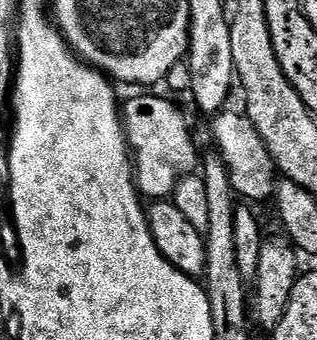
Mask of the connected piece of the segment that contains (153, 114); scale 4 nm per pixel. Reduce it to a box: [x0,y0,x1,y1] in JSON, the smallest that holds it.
[122,92,198,200]

